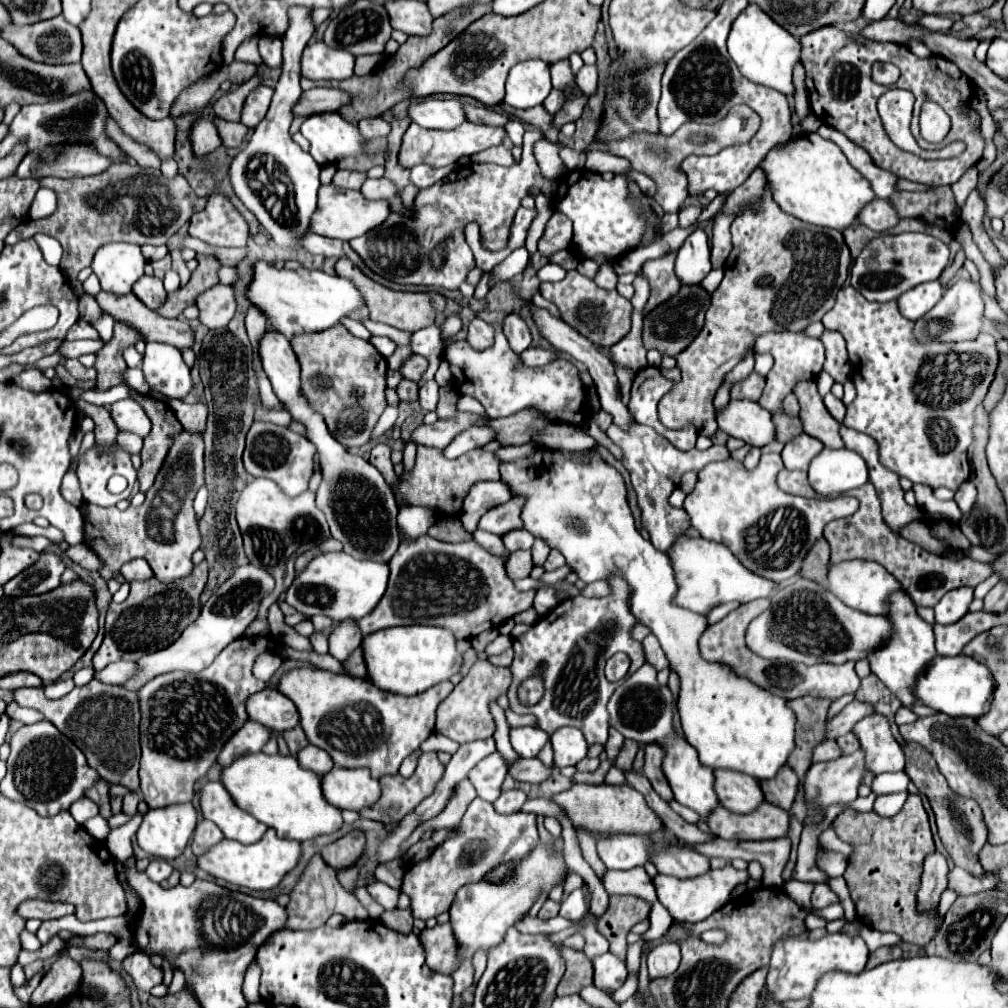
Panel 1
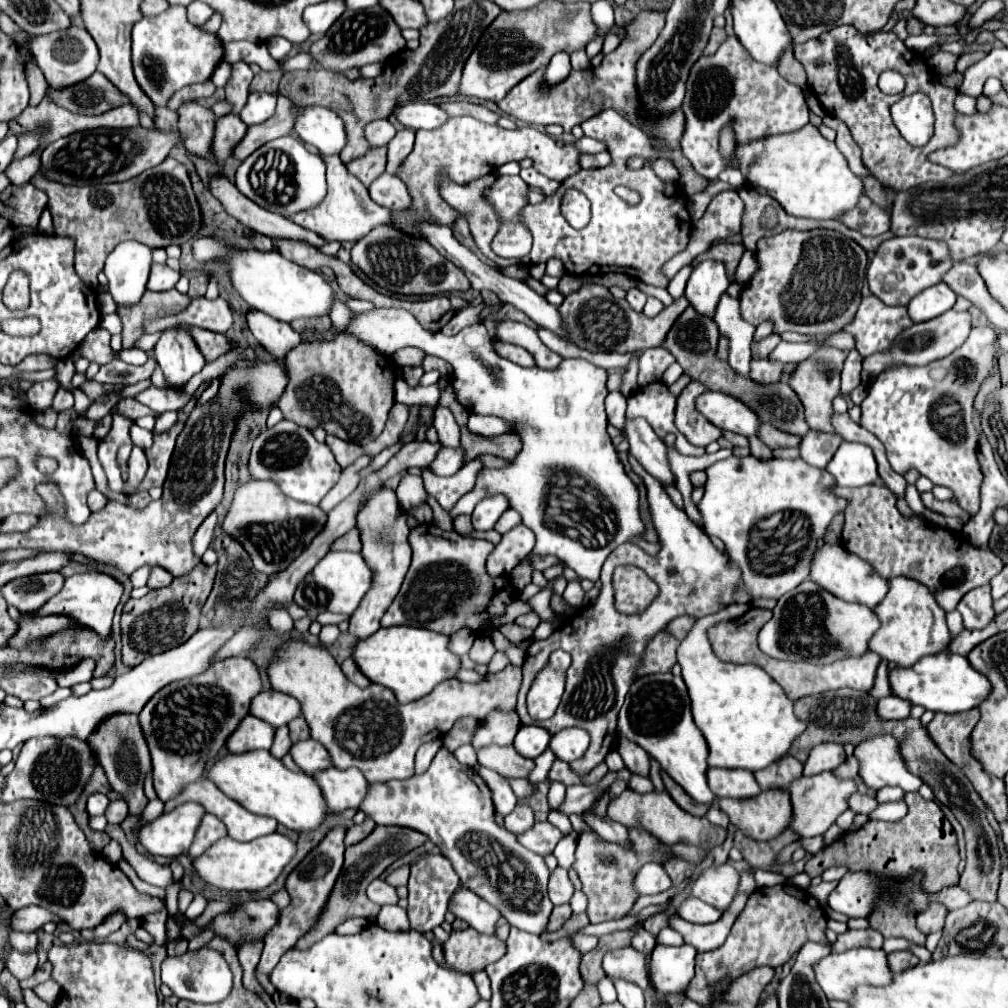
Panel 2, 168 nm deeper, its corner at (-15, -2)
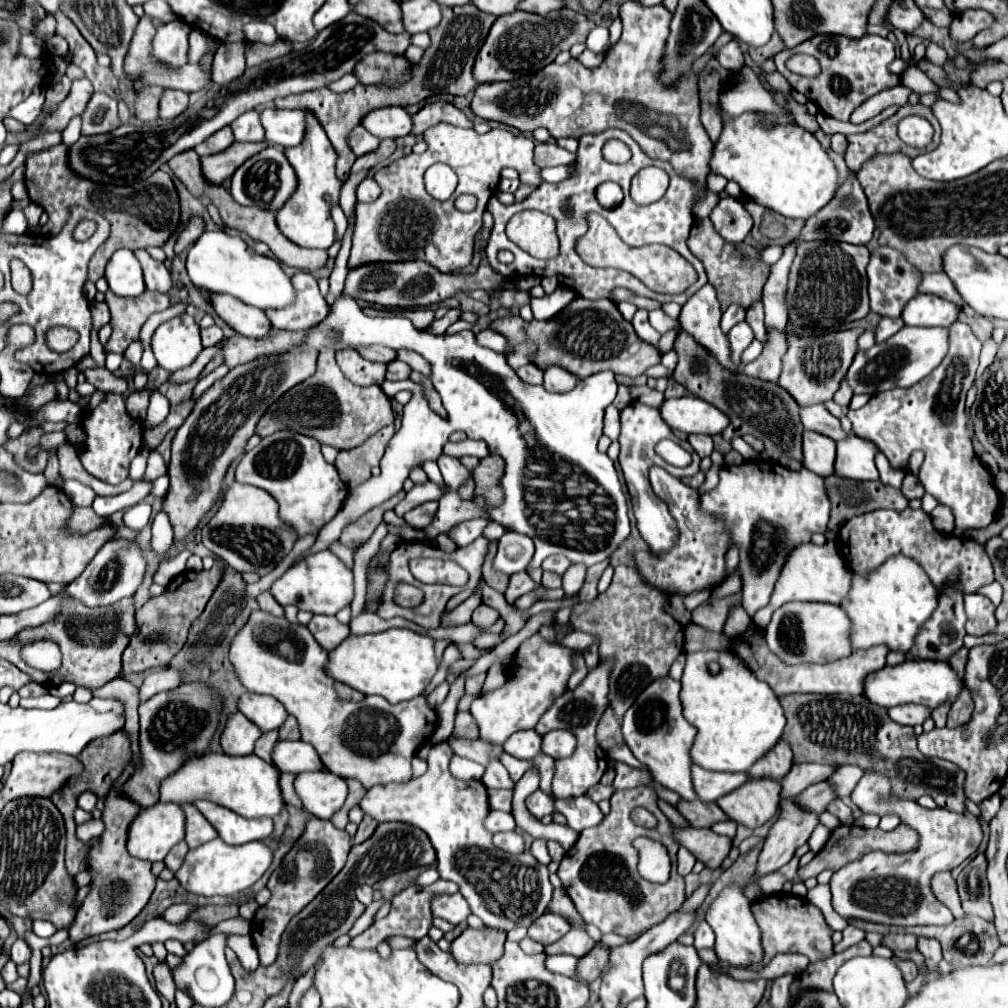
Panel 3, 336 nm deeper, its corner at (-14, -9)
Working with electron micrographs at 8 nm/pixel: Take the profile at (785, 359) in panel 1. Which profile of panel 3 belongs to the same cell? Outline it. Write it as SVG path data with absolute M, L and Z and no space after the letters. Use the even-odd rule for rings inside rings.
M754 339L754 341L750 343L750 347L746 347L746 351L742 353L742 365L754 361L754 359L762 353L762 347L764 347L764 345L762 345L758 339Z

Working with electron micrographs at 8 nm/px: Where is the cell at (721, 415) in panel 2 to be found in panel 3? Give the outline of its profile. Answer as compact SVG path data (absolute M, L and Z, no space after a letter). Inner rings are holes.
M692 395L666 399L660 405L660 411L662 419L666 419L670 429L678 429L686 435L690 433L718 435L728 425L728 419L722 411Z

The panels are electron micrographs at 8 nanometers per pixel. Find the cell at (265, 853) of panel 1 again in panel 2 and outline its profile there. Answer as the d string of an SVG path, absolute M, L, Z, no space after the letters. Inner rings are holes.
M273 832L269 836L261 836L251 842L237 842L225 836L219 842L215 842L203 856L195 858L193 866L203 880L207 880L209 884L221 890L257 892L271 886L281 876L283 868L293 860L295 852L297 852L297 844L281 832Z

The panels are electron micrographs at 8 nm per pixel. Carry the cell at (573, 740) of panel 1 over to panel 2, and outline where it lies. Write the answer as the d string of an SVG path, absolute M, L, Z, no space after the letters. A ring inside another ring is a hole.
M565 728L557 734L553 734L549 748L553 750L553 754L559 760L571 762L571 760L579 760L579 756L583 756L583 752L587 752L589 744L591 744L589 732L583 732L581 728Z

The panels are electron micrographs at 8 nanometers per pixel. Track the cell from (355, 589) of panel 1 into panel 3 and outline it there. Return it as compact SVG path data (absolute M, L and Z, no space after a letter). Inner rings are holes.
M318 551L306 555L298 563L294 563L280 579L276 579L270 587L272 597L282 605L296 605L300 611L320 613L320 615L336 615L342 607L352 601L354 595L354 575L346 569L346 565L330 551Z

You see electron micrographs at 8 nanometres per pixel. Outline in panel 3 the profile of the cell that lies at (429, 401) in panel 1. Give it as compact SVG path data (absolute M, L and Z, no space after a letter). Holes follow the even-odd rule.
M440 455L438 467L440 467L442 477L444 477L444 481L446 481L446 485L448 485L450 491L458 491L470 479L470 471L458 459L454 459L454 457Z

